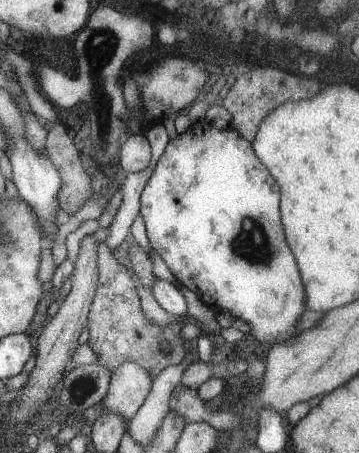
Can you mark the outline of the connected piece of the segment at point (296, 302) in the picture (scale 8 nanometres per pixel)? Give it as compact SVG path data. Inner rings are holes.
M194 124L194 126L190 126L188 131L178 135L176 138L169 139L164 154L160 157L154 172L146 179L147 183L141 194L139 214L144 219L151 248L156 250L164 259L170 272L174 274L178 282L186 286L188 290L195 292L201 302L214 311L228 310L236 319L247 322L251 326L250 333L260 342L273 342L273 344L276 344L291 341L294 337L299 336L298 324L302 320L302 314L306 312L307 294L298 262L291 246L287 242L286 232L282 220L280 220L282 202L281 186L276 184L276 180L272 178L270 172L268 167L264 166L259 155L255 153L253 144L250 144L249 140L244 140L244 137L234 126L220 130L212 124Z

